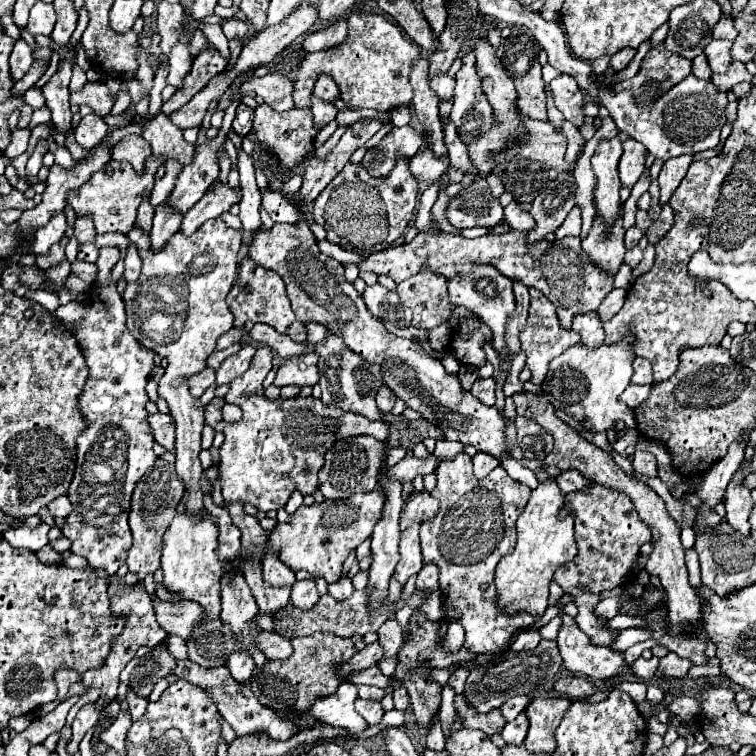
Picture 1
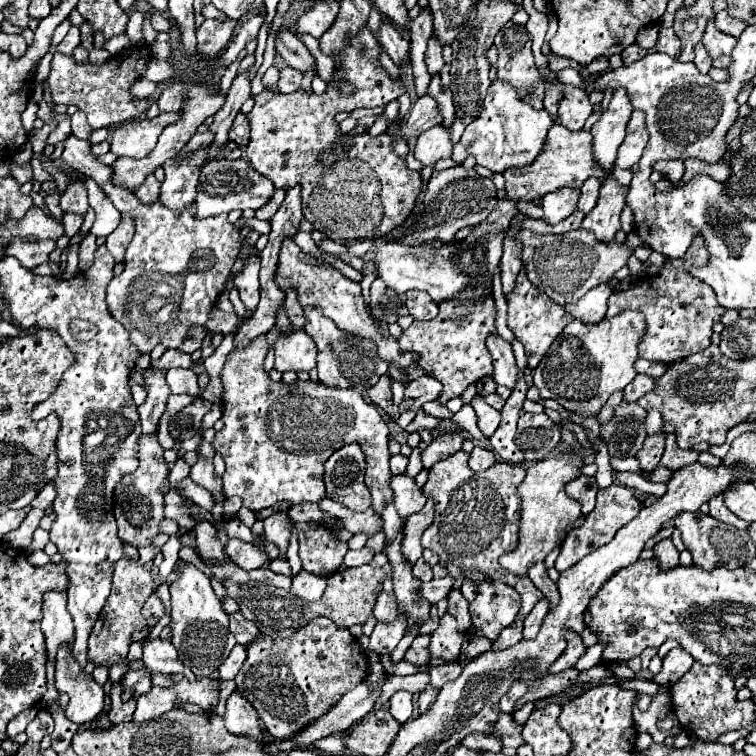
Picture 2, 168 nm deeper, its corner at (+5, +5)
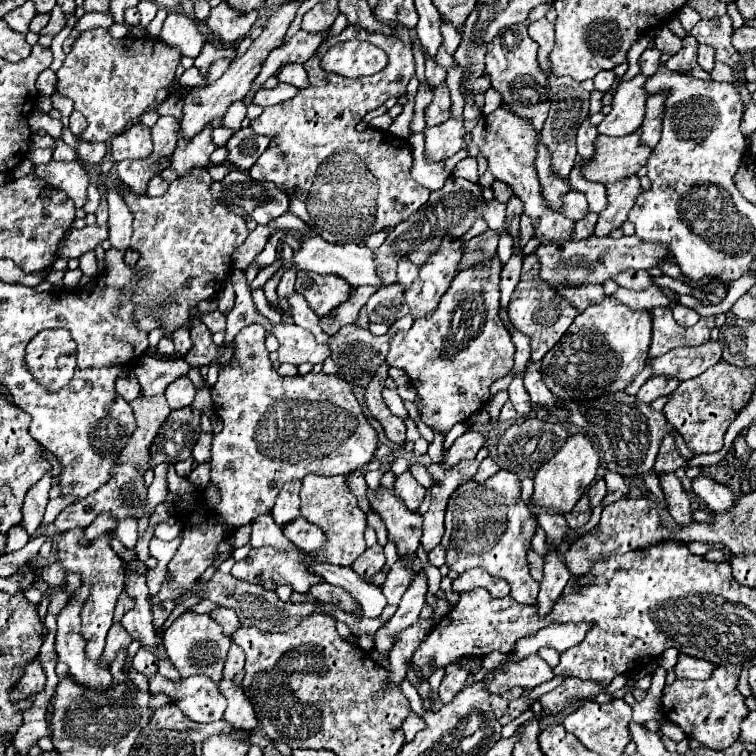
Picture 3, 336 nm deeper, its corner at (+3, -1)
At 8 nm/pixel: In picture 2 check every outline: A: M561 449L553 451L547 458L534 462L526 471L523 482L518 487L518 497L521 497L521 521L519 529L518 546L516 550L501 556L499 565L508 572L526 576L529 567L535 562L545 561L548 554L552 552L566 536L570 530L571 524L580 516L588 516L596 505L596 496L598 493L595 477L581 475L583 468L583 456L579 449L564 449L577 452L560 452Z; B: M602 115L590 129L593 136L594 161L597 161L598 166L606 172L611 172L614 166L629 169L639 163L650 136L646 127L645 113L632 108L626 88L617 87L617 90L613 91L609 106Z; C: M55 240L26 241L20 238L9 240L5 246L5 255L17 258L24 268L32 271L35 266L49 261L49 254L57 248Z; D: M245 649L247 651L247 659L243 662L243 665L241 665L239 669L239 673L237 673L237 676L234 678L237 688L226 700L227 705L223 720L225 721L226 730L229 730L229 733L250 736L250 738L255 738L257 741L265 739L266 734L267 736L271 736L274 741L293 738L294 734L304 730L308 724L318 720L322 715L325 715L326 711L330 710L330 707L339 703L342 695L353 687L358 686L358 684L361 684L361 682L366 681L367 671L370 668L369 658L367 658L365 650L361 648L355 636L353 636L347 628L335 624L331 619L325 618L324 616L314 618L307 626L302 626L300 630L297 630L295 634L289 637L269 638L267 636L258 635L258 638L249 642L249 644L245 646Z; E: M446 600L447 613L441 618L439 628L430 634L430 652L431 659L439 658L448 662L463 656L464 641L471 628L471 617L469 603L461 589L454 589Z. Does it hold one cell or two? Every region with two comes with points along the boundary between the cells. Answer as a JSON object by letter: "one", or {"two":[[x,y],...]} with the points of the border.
{"A":{"two":[[580,476],[572,479],[565,486],[565,492],[578,503],[581,515]]},"B":{"two":[[634,110],[626,125],[624,137],[618,145],[614,165]]},"C":"one","D":{"two":[[235,691],[238,691],[255,710],[262,731],[265,734]]},"E":{"two":[[447,613],[450,613],[455,618],[457,628],[467,634]]}}

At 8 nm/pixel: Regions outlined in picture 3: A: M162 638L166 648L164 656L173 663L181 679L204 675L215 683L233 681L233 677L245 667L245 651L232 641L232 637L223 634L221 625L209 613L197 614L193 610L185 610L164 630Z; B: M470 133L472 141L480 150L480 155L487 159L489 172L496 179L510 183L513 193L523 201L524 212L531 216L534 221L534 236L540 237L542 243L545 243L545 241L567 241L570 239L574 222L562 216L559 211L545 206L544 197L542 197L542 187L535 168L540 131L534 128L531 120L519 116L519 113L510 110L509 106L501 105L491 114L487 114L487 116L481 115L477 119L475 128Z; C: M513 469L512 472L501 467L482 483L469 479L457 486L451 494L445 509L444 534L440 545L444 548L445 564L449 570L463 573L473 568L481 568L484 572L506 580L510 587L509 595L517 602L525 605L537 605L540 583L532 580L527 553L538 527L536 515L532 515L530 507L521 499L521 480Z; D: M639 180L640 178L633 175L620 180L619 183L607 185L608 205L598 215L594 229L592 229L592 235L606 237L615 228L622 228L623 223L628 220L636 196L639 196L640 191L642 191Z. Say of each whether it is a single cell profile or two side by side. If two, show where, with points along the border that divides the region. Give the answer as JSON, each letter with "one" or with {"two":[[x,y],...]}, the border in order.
{"A":{"two":[[233,642],[226,653],[226,659],[221,670],[222,679]]},"B":"one","C":"one","D":"one"}

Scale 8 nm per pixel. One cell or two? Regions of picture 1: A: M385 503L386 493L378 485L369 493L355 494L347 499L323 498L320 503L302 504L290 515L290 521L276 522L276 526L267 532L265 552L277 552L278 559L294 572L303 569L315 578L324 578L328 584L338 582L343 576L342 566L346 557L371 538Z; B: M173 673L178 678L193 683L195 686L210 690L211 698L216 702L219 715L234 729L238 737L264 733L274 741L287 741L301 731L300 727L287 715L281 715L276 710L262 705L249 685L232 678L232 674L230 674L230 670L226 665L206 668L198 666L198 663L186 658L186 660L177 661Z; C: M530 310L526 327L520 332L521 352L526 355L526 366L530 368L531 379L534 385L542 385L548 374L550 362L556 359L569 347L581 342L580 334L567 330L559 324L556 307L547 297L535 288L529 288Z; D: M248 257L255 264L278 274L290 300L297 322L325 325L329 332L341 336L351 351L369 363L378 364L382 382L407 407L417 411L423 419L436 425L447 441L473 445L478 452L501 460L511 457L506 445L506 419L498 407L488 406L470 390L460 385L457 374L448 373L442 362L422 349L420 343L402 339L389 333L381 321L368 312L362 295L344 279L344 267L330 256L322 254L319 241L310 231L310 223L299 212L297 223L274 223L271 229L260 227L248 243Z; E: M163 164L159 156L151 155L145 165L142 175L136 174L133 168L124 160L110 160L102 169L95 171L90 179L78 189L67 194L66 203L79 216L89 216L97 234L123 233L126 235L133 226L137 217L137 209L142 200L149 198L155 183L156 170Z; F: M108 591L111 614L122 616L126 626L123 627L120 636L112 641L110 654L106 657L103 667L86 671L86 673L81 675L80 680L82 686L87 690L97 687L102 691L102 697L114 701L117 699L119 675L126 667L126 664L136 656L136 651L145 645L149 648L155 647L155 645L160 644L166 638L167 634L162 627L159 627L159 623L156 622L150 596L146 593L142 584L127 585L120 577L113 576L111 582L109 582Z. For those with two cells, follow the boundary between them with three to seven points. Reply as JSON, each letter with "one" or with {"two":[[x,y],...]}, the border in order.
{"A":"one","B":"one","C":"one","D":"one","E":"one","F":"one"}

